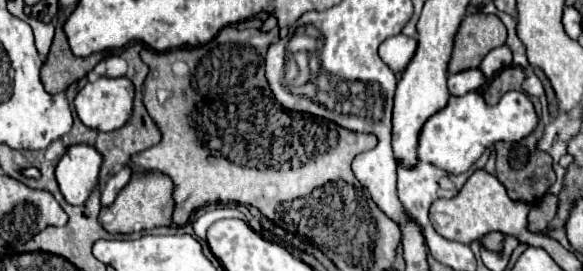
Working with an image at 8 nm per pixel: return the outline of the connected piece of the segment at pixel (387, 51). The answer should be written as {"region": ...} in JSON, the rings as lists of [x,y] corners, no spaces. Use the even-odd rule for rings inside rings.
{"region":[[[394,35],[388,37],[382,45],[380,45],[380,57],[382,61],[390,67],[390,69],[406,69],[406,63],[410,61],[410,57],[414,55],[418,43],[412,37],[406,35]],[[404,45],[406,45],[406,55],[404,55]],[[406,57],[406,59],[404,59]]]}

